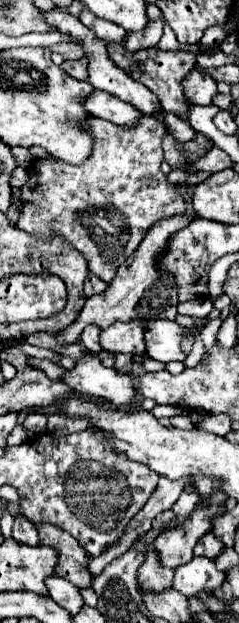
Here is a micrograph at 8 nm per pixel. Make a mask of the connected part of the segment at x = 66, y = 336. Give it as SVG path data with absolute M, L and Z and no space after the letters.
M187 183L177 185L179 195L183 195L185 205L187 205L187 213L185 215L173 215L169 219L157 221L145 235L145 239L141 241L141 245L137 247L137 251L117 269L115 279L109 283L107 291L101 295L93 295L87 299L85 307L81 309L77 321L73 321L69 327L65 327L63 331L55 333L55 339L59 345L71 345L77 343L81 337L81 331L87 325L97 325L99 329L107 329L111 323L115 321L131 321L131 319L175 319L177 315L177 283L173 283L173 275L161 275L157 271L157 267L153 267L153 259L157 259L157 255L161 255L161 251L165 251L165 243L169 241L169 235L177 233L181 227L187 227L197 213L193 211L193 187Z

